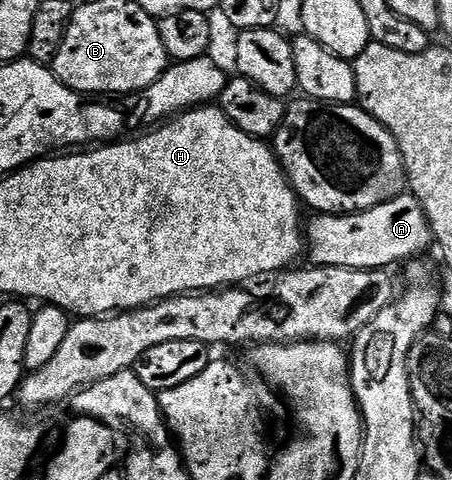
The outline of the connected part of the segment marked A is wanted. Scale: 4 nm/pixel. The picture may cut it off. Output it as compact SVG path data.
M409 193L367 211L345 215L318 213L313 218L308 223L308 259L310 255L309 262L315 267L380 271L393 268L393 263L405 264L432 247L428 217L417 197Z

